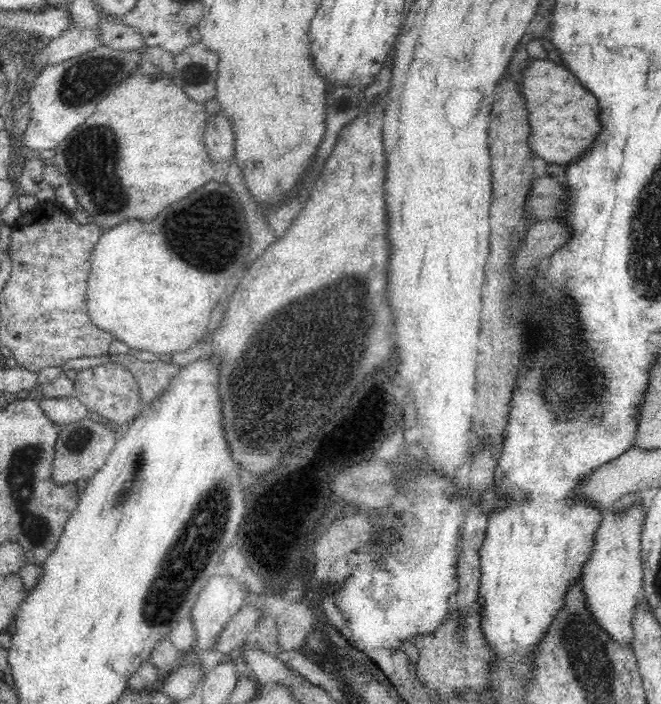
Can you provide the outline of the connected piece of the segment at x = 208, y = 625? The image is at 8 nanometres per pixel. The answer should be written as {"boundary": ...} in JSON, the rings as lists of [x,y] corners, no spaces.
{"boundary":[[[224,575],[209,580],[199,592],[191,608],[195,638],[200,650],[212,652],[218,634],[226,623],[244,606],[246,596],[233,577]]]}

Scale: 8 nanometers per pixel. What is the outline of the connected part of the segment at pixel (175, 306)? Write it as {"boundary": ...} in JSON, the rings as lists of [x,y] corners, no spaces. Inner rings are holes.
{"boundary":[[[126,219],[114,228],[104,231],[92,251],[91,269],[87,280],[87,307],[91,321],[100,330],[110,333],[115,340],[124,342],[129,348],[147,350],[159,356],[160,354],[184,352],[184,350],[192,347],[196,343],[204,334],[204,330],[206,330],[206,326],[208,326],[208,320],[210,320],[210,314],[212,314],[214,306],[218,304],[218,300],[222,292],[224,292],[224,288],[226,288],[226,282],[224,282],[220,276],[210,274],[210,272],[202,272],[202,270],[198,270],[198,268],[192,268],[192,266],[188,266],[182,258],[178,258],[176,254],[172,254],[172,250],[168,248],[168,242],[166,242],[164,234],[160,232],[160,226],[156,224],[156,220],[150,222],[150,224],[142,224],[140,220]]]}

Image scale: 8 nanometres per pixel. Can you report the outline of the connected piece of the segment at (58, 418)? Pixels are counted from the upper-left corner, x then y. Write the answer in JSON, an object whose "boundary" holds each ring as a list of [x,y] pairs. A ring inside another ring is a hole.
{"boundary":[[[74,396],[58,399],[43,397],[39,406],[42,413],[60,428],[87,418],[87,409]]]}

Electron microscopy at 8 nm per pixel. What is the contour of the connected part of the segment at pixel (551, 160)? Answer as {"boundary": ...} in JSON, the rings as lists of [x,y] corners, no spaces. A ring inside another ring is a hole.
{"boundary":[[[549,58],[530,59],[530,66],[522,74],[524,108],[528,117],[528,147],[533,158],[542,159],[547,164],[566,165],[584,154],[596,134],[600,132],[598,121],[598,101],[580,81],[564,66]]]}

